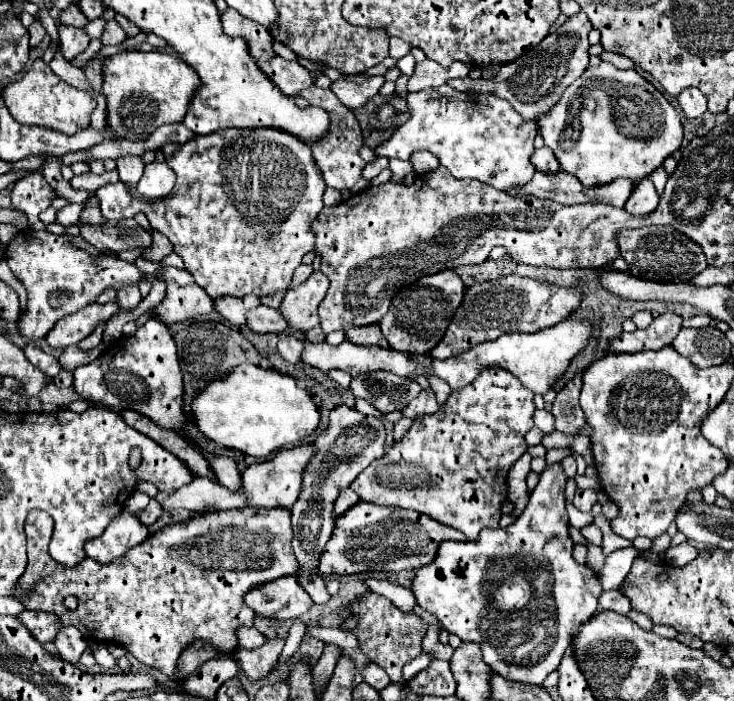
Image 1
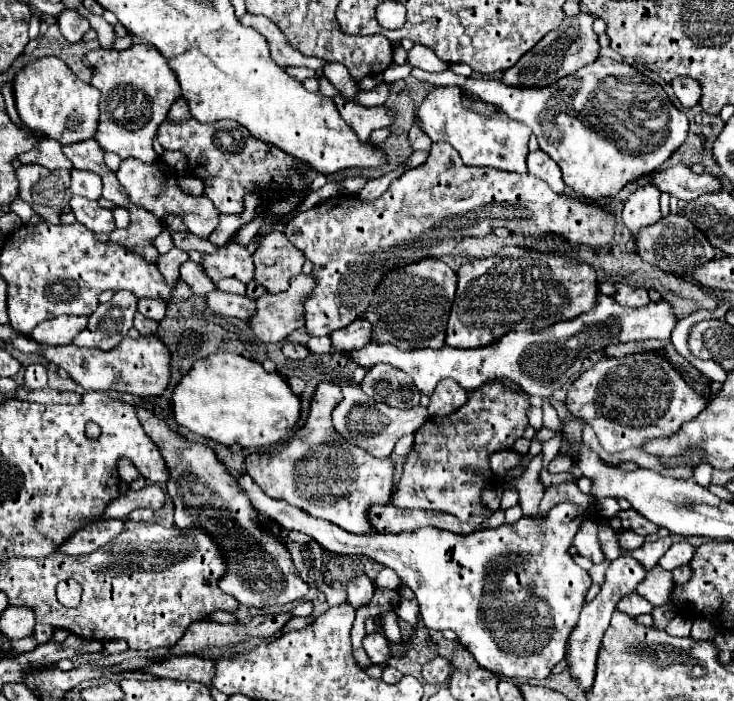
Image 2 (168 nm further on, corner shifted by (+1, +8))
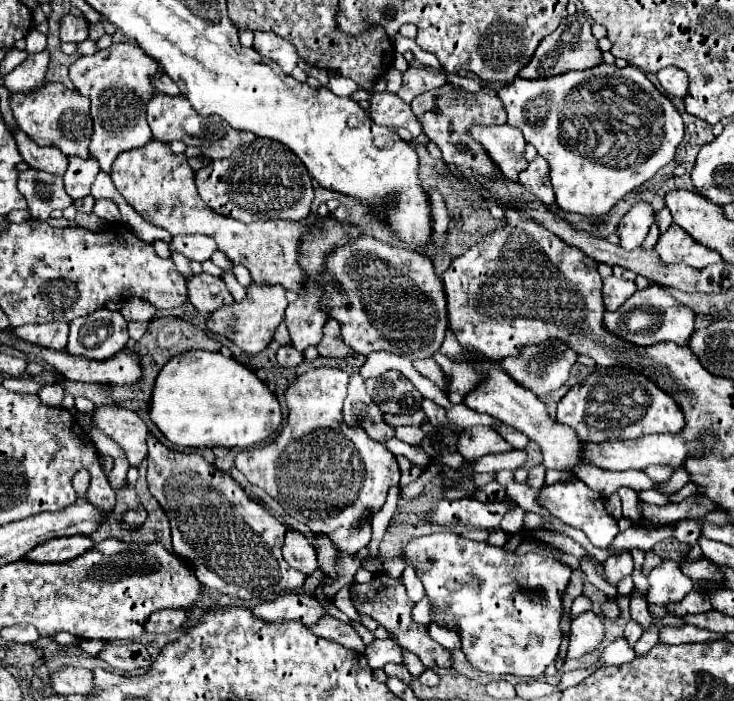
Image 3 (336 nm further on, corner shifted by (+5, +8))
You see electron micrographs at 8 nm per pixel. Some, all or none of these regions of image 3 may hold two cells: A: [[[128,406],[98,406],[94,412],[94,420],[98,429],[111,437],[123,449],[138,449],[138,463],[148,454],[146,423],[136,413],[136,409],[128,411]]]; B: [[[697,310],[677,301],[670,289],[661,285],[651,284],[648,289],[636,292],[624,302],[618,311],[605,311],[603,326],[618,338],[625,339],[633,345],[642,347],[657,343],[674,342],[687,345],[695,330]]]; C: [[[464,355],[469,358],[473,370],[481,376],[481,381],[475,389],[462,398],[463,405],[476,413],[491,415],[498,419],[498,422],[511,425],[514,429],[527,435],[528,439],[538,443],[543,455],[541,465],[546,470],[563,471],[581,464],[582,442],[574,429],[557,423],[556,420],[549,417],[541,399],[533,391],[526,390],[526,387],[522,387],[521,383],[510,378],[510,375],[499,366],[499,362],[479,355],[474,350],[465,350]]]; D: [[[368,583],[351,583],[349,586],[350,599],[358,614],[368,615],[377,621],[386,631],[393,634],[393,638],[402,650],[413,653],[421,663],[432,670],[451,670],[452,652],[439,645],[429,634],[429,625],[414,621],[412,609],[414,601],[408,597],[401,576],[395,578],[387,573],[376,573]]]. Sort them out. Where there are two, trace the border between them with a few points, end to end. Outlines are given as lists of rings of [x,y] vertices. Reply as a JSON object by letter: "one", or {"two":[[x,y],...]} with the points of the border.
{"A":"one","B":"one","C":"one","D":"one"}

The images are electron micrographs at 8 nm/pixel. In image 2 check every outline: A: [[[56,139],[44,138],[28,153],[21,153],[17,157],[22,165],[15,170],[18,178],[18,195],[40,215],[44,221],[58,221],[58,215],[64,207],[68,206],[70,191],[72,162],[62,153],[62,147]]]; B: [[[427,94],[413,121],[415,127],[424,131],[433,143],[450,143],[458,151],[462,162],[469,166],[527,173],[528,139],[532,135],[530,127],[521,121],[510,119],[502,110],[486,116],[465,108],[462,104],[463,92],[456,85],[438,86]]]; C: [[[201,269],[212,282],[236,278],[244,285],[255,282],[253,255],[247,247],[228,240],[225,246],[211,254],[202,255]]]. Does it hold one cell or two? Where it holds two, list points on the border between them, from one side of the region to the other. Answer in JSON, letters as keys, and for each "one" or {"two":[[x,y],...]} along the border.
{"A":{"two":[[23,164],[32,162],[51,170],[58,168],[68,168],[70,170]]},"B":"one","C":"one"}

